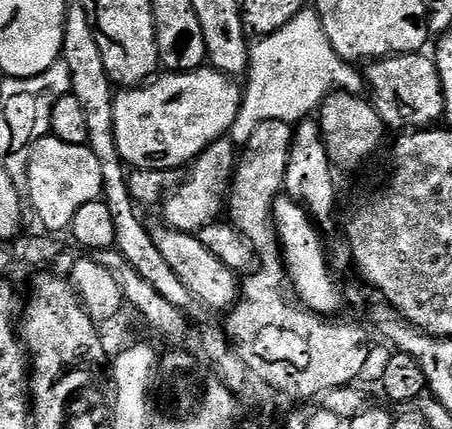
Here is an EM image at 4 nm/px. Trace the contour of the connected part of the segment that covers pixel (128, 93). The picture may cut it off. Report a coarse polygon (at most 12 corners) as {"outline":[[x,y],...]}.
{"outline":[[163,72],[111,103],[128,167],[178,170],[230,131],[241,90]]}

